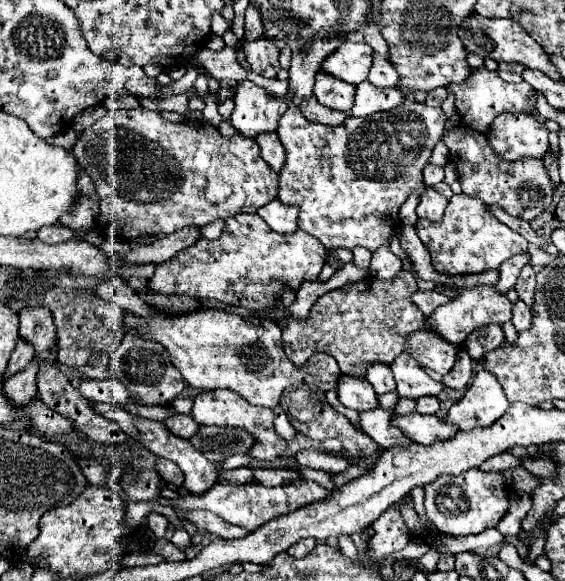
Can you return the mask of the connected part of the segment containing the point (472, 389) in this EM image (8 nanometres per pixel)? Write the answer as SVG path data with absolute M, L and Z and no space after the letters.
M476 362L468 390L446 412L446 420L454 424L458 430L486 428L494 420L498 420L508 406L510 404L496 376L492 376L492 372L488 372L482 362Z

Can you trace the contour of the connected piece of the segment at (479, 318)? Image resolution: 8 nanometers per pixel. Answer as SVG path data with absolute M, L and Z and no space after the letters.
M488 284L488 286L474 286L474 288L464 288L460 290L460 294L440 306L430 318L428 318L428 328L434 330L438 336L446 338L448 342L452 344L462 344L466 340L466 336L490 322L494 324L502 324L502 322L508 322L512 320L512 302L508 300L506 294L498 294L494 284Z

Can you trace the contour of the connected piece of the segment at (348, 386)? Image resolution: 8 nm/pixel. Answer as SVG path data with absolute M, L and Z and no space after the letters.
M340 374L340 380L338 380L338 400L346 408L352 408L356 412L362 412L362 410L378 406L376 392L374 392L372 384L368 384L368 380L364 376Z

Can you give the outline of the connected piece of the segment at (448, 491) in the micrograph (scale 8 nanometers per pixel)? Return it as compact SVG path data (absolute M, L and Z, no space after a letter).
M470 468L460 476L440 476L426 486L426 514L430 522L448 536L470 536L480 534L488 528L496 528L500 518L508 510L508 486L498 472L482 472L480 468Z

